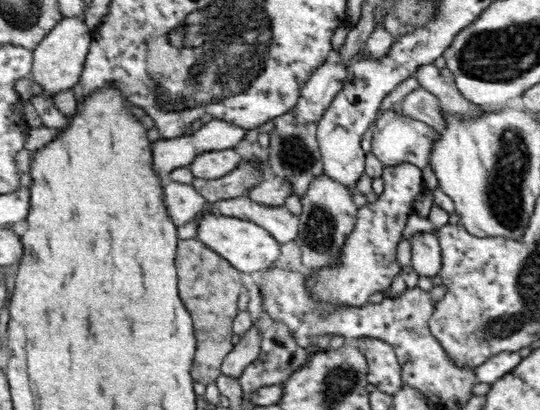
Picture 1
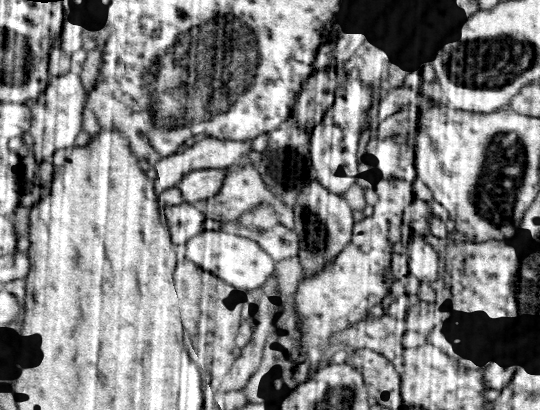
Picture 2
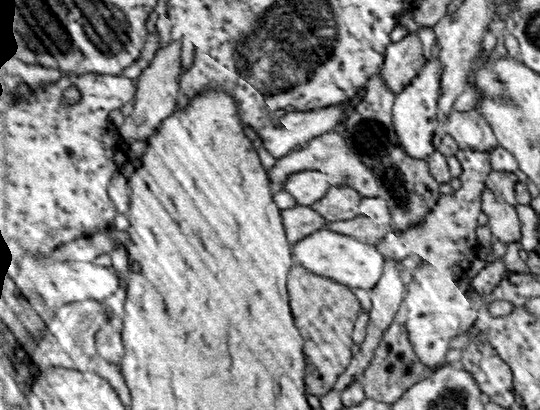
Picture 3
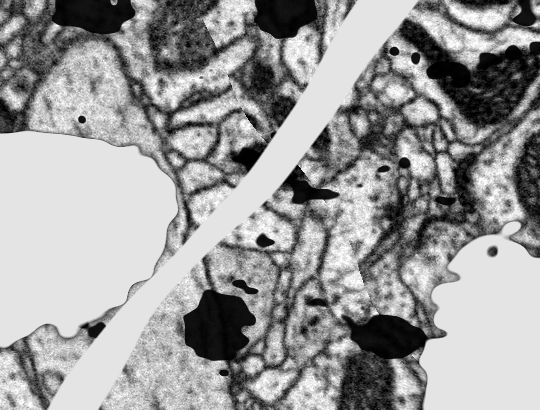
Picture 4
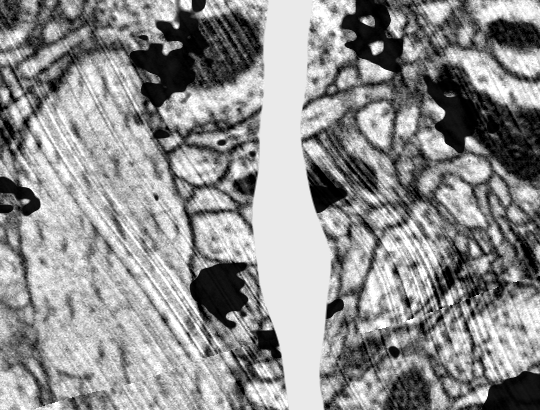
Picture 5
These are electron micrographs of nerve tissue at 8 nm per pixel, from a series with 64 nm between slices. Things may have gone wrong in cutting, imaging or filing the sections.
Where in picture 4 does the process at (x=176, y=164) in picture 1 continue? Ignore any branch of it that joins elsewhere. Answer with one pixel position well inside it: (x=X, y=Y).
(x=213, y=111)

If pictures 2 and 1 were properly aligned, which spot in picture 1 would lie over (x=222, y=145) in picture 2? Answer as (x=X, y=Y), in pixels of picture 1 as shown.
(x=231, y=127)

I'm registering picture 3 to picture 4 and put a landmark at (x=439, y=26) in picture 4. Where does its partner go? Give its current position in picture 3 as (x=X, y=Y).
(x=516, y=69)

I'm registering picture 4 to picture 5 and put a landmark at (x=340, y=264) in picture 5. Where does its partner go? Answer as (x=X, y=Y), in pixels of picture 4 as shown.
(x=293, y=248)

